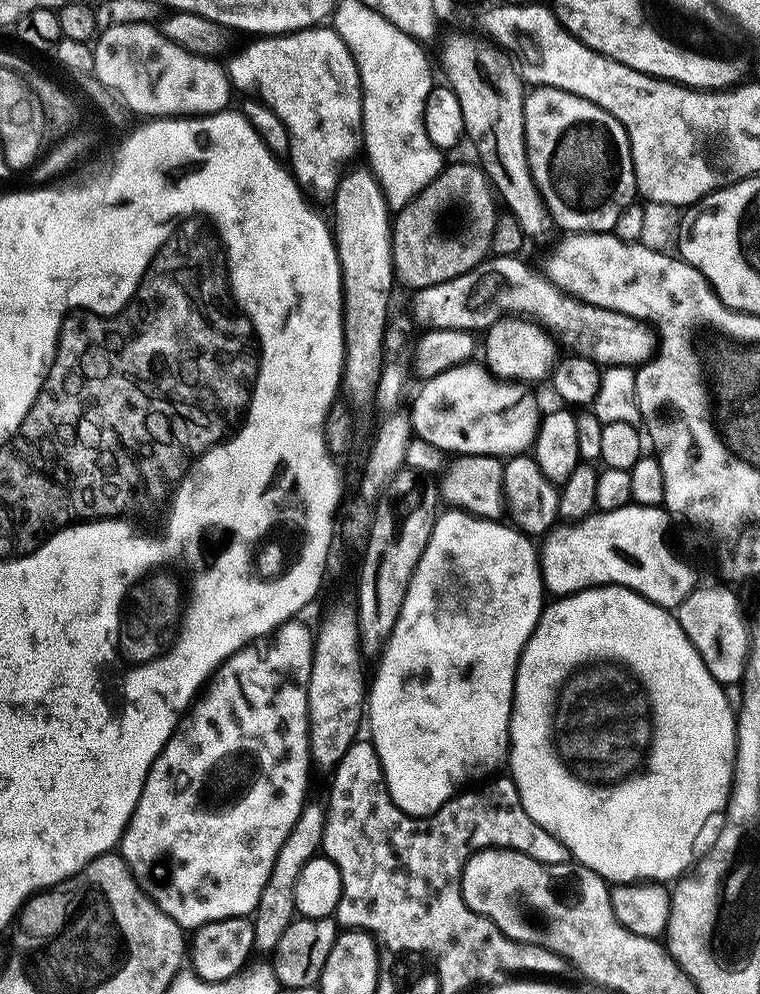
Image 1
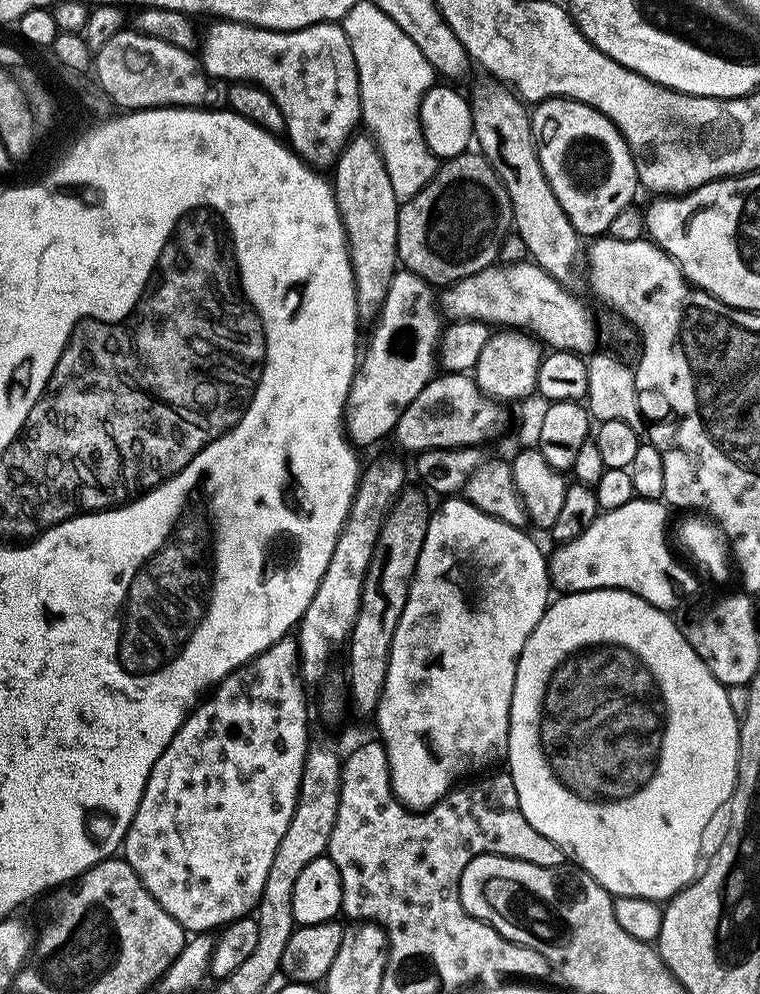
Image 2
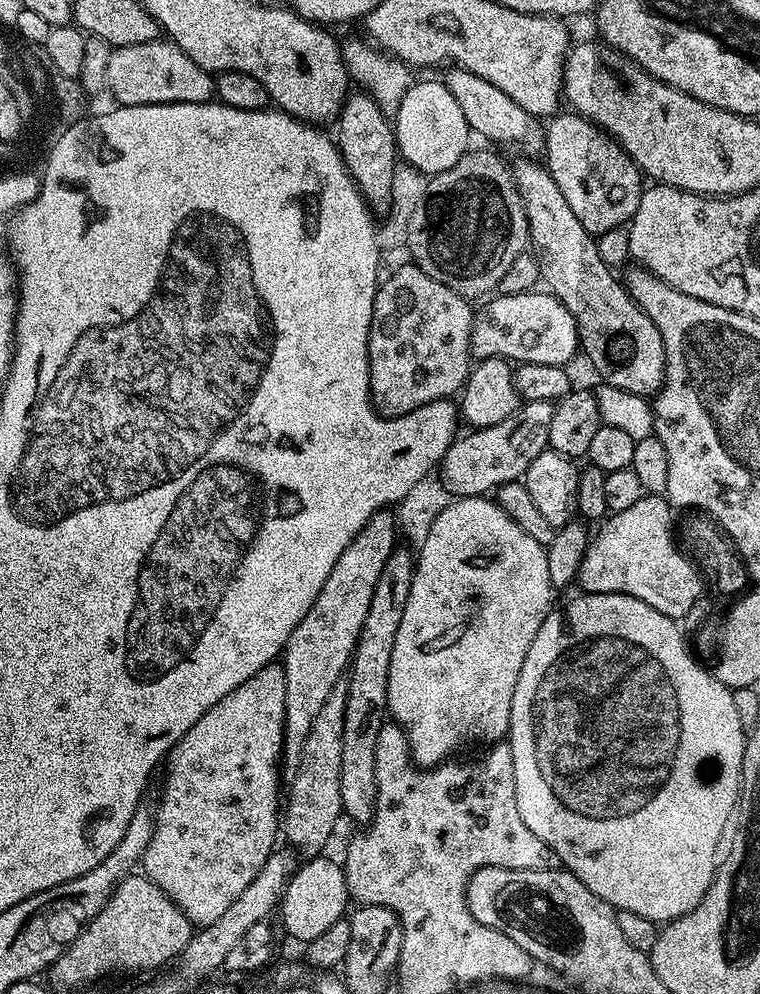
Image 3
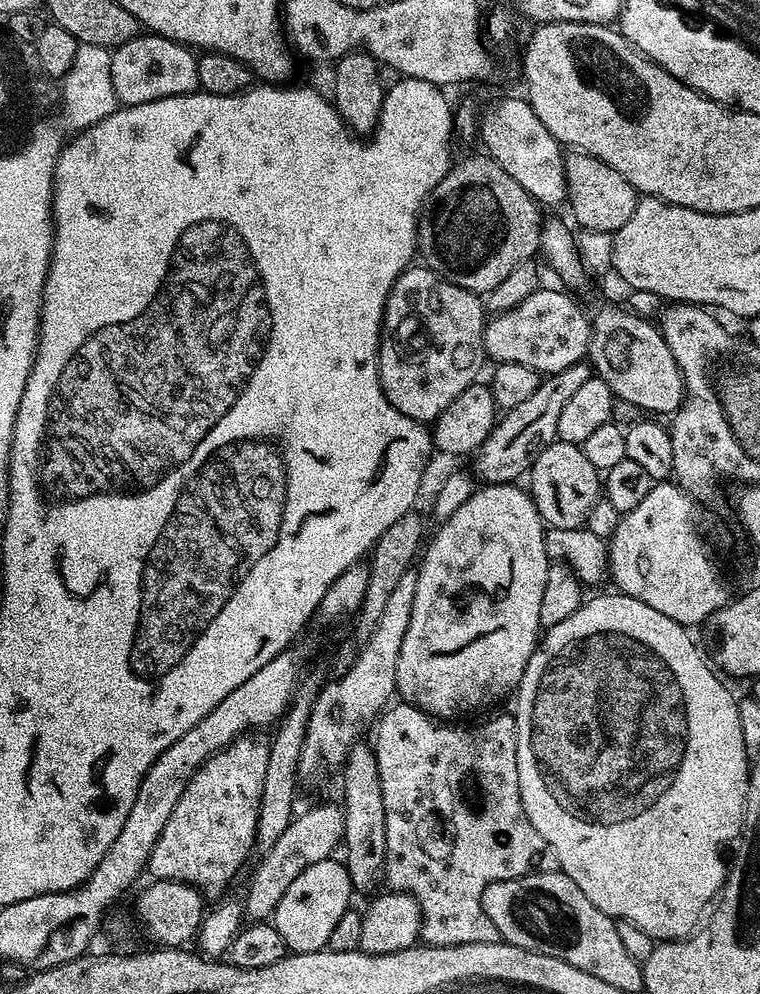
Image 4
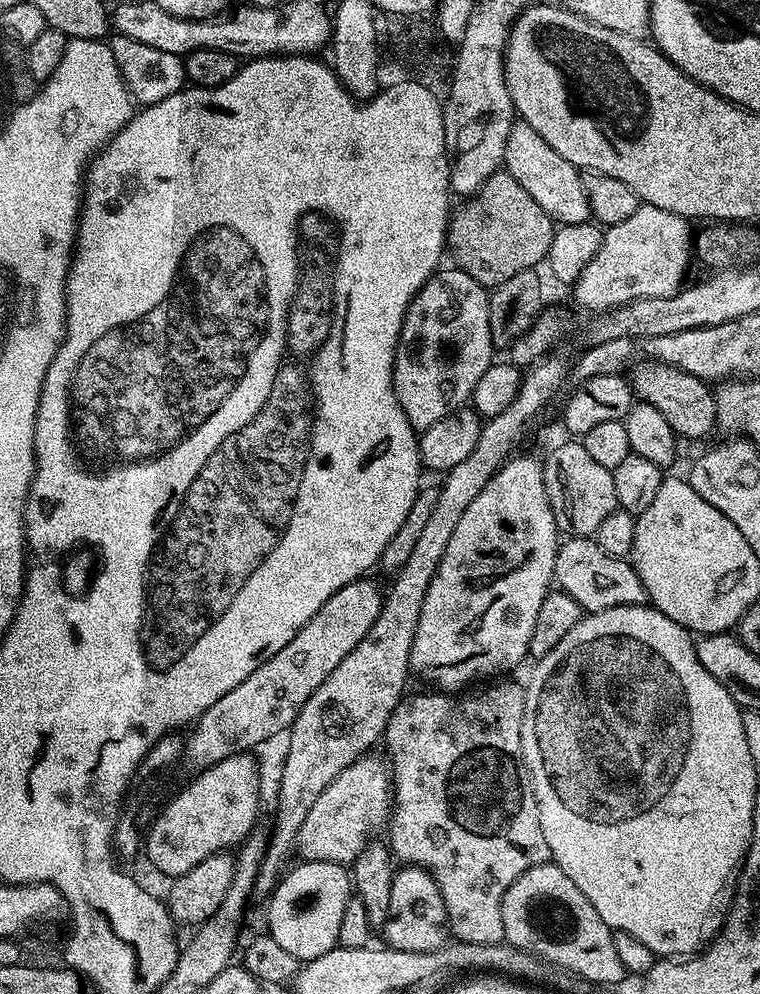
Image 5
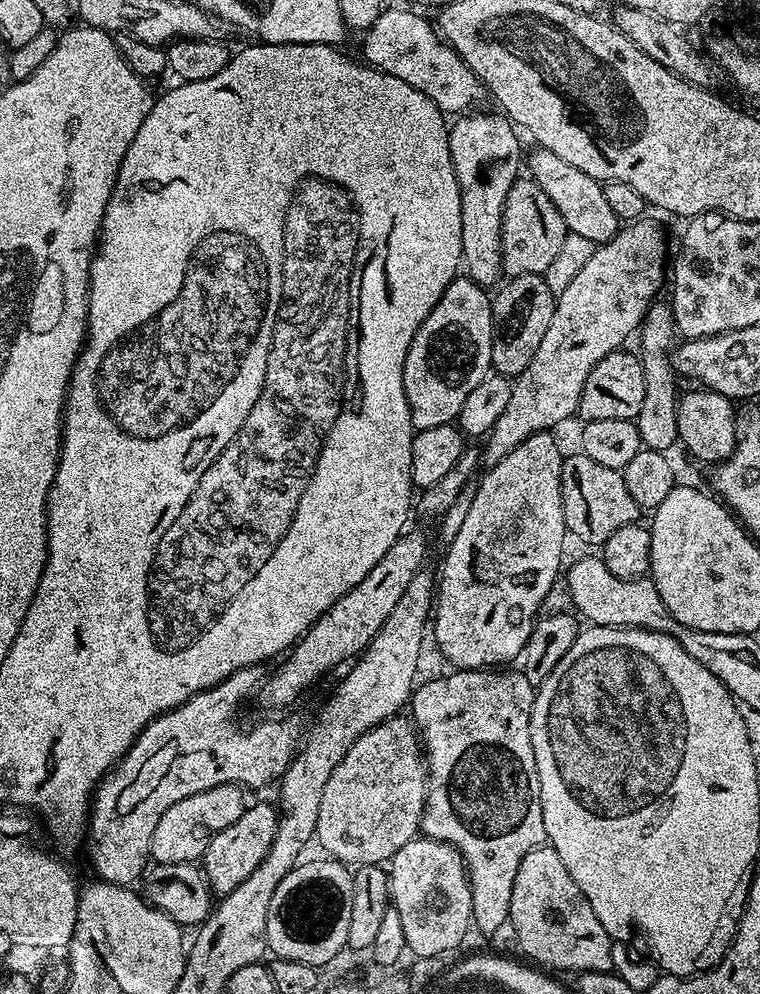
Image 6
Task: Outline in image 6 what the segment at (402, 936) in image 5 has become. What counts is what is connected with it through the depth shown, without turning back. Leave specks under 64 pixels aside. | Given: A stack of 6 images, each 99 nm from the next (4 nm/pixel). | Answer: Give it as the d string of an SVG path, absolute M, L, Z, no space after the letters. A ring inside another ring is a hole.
M417 838L406 842L406 846L402 846L402 850L398 850L398 854L394 854L390 861L390 867L387 869L388 874L388 895L390 897L391 907L398 910L398 918L402 918L402 931L406 934L406 942L408 943L407 951L413 952L413 957L431 957L440 958L443 952L452 952L464 940L464 935L468 932L468 927L473 927L472 918L472 891L468 885L468 870L464 867L464 859L461 858L456 849L451 848L446 842L441 840L430 840L427 838Z

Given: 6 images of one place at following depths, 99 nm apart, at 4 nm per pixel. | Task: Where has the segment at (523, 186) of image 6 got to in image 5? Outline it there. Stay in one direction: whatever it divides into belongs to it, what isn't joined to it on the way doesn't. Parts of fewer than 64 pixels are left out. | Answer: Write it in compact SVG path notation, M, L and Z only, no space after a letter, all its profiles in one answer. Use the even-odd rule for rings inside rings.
M501 170L486 181L475 199L465 199L451 209L446 248L456 259L455 267L470 274L483 288L495 290L519 271L543 265L556 230L546 210L514 182L509 172Z

